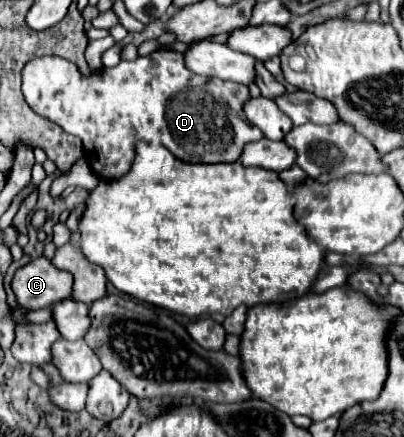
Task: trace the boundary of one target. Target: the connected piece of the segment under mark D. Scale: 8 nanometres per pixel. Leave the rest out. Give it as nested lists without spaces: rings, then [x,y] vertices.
[[[155,51],[135,61],[121,61],[89,77],[83,77],[74,63],[62,57],[37,57],[25,65],[21,89],[35,113],[51,119],[83,141],[85,161],[101,179],[123,177],[135,159],[135,143],[140,140],[163,143],[177,159],[187,163],[233,163],[241,157],[247,143],[263,137],[261,131],[243,117],[243,103],[249,99],[249,89],[245,85],[215,77],[199,77],[185,67],[183,55],[173,51]]]

